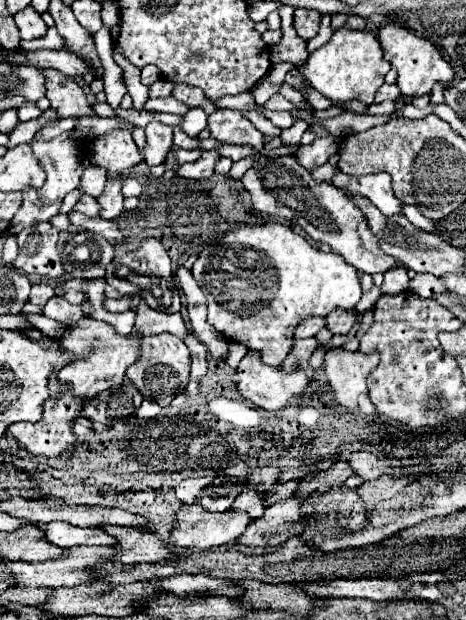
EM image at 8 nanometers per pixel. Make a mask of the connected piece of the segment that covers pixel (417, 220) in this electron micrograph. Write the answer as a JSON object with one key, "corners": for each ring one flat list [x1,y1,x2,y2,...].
{"corners":[[401,204,401,212,403,212,403,216,405,216,413,226,417,226,419,230,433,232,433,222,431,222,429,218,425,218,413,204]]}

